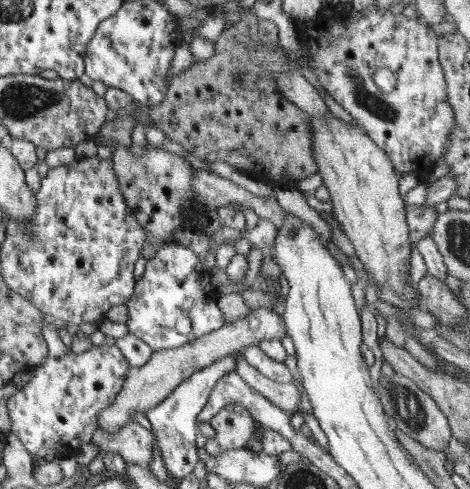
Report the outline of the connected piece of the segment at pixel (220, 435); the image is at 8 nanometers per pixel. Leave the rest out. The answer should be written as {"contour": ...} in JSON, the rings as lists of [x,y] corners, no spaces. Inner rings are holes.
{"contour":[[[230,403],[209,420],[214,435],[207,438],[203,447],[208,456],[220,456],[232,449],[246,449],[248,442],[255,438],[251,412],[243,404]]]}

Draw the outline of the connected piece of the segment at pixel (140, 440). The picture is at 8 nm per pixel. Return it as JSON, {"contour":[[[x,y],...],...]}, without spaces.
{"contour":[[[128,421],[128,424],[116,434],[97,430],[92,441],[103,453],[107,451],[118,453],[126,463],[150,469],[154,435],[151,429],[144,428],[138,421]]]}

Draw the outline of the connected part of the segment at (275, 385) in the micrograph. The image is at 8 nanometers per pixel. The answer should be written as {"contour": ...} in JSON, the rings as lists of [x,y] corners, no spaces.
{"contour":[[[243,351],[234,352],[232,355],[236,357],[236,368],[234,370],[250,388],[254,388],[262,396],[266,396],[274,406],[280,408],[287,415],[291,416],[297,412],[301,396],[298,385],[294,385],[293,382],[276,382],[264,376],[259,370],[246,362]]]}

